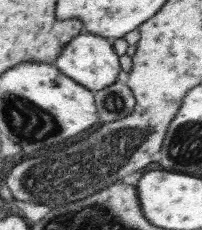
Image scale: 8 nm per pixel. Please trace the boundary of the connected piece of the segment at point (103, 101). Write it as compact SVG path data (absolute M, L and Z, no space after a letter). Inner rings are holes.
M122 81L93 92L99 121L108 123L127 116L133 110L135 99L131 89Z

